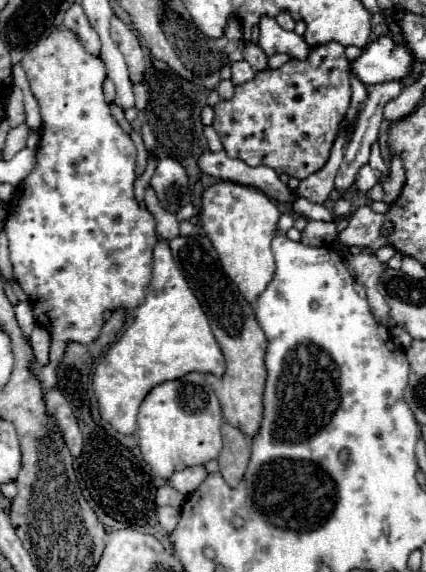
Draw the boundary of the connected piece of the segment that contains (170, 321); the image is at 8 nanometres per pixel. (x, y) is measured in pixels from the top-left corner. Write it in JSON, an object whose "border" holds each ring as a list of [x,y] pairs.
{"border":[[[160,240],[154,248],[152,282],[146,290],[144,304],[134,310],[134,324],[128,326],[122,338],[112,344],[100,366],[96,366],[92,386],[98,398],[100,416],[120,434],[132,434],[136,430],[138,408],[150,388],[168,380],[178,380],[188,372],[224,376],[224,370],[222,350],[212,334],[210,322],[174,264],[168,242]]]}

